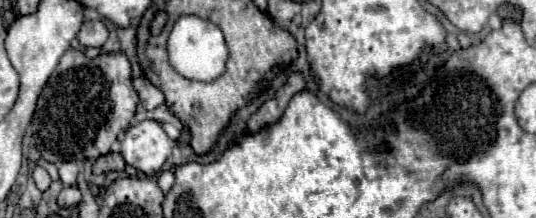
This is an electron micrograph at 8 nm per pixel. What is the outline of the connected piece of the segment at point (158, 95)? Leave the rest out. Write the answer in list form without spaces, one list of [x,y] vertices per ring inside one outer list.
[[[144,76],[134,80],[134,88],[136,88],[136,92],[138,92],[138,96],[140,96],[140,102],[142,102],[142,106],[144,106],[146,110],[152,110],[152,108],[156,108],[156,106],[160,106],[160,104],[164,102],[162,90],[156,88],[156,86],[154,86],[150,80],[146,80]]]

